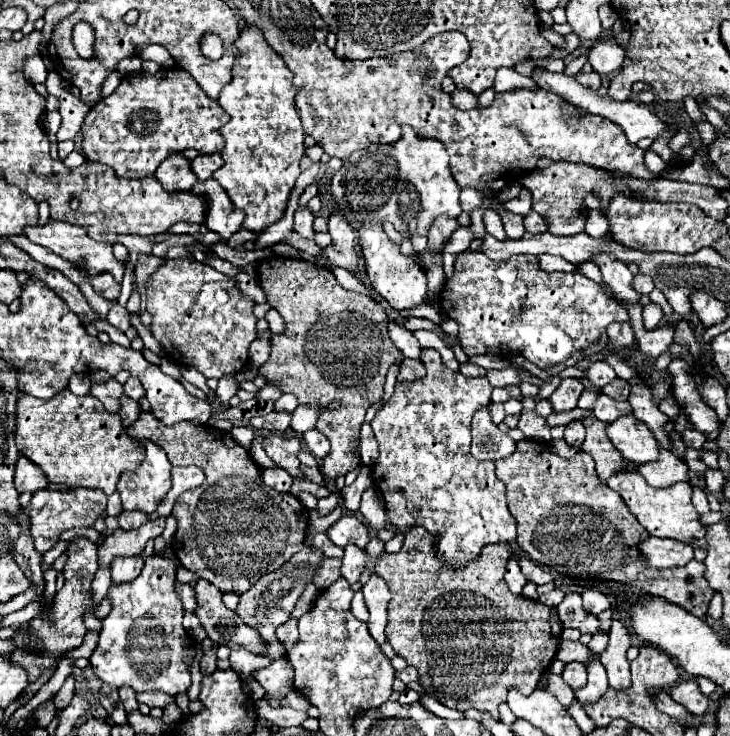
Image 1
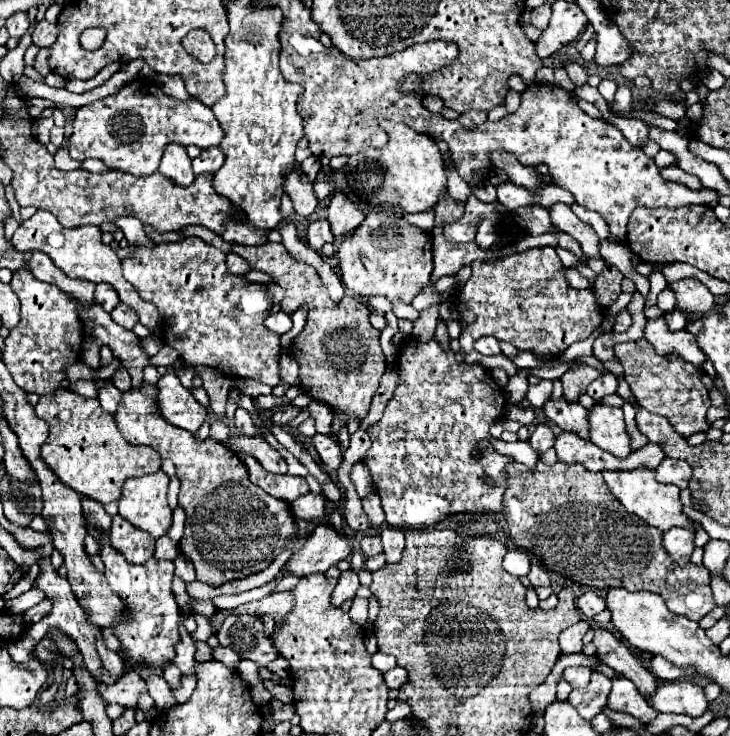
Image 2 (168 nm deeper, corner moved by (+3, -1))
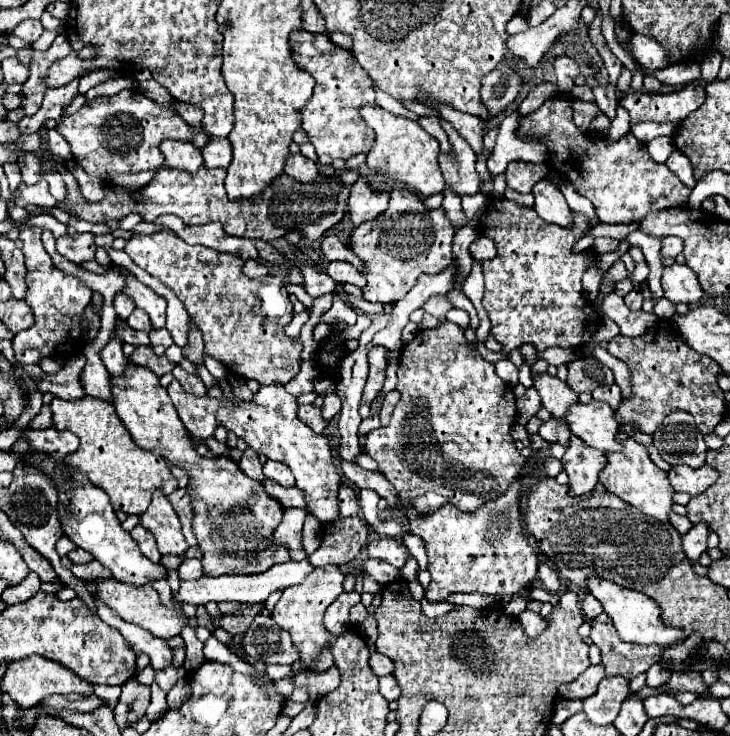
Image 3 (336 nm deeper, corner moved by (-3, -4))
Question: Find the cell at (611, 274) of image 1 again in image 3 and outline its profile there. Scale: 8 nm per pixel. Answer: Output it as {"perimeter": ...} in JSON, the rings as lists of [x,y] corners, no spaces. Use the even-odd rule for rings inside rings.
{"perimeter":[[[548,179],[538,181],[532,187],[532,191],[536,197],[534,209],[544,221],[564,225],[564,227],[572,225],[572,211],[568,207],[564,195],[560,193],[560,189],[552,181],[548,181]]]}

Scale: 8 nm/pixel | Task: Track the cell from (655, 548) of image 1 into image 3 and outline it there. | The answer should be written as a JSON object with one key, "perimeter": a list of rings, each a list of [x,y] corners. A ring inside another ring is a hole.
{"perimeter":[[[704,523],[694,525],[684,537],[682,537],[682,545],[684,545],[684,553],[690,561],[698,561],[700,555],[706,551],[706,539],[708,539],[710,527]]]}

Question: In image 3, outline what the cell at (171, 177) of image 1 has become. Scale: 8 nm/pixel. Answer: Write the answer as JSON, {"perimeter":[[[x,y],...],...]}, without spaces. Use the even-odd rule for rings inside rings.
{"perimeter":[[[166,139],[160,143],[160,151],[166,157],[166,167],[176,167],[182,171],[196,173],[198,167],[204,163],[202,153],[190,141]]]}

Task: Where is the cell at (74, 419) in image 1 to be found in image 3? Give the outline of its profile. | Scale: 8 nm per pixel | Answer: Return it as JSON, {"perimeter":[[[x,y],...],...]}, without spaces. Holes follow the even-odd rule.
{"perimeter":[[[88,395],[76,401],[62,401],[56,397],[52,401],[52,411],[56,429],[68,429],[80,437],[80,449],[70,455],[66,465],[74,465],[74,469],[86,473],[94,485],[106,491],[116,511],[124,511],[126,515],[144,513],[156,489],[166,495],[178,489],[166,461],[134,443],[122,421],[118,421],[112,403]]]}

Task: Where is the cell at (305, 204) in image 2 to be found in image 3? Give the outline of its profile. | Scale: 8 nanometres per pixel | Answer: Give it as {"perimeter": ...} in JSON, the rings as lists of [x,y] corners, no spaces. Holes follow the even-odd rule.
{"perimeter":[[[296,153],[296,155],[286,157],[284,173],[298,177],[298,181],[314,181],[314,177],[318,175],[318,169],[314,161],[306,159],[302,153]]]}

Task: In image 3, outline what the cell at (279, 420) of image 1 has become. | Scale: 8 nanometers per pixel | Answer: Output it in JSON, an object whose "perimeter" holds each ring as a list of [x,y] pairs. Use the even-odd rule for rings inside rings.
{"perimeter":[[[300,405],[298,407],[298,417],[302,417],[302,421],[306,421],[306,425],[314,431],[314,433],[324,433],[326,429],[326,419],[322,417],[320,407],[314,405]]]}

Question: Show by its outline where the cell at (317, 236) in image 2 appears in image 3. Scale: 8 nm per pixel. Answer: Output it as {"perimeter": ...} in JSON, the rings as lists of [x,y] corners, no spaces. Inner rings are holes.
{"perimeter":[[[324,237],[322,239],[322,255],[328,261],[346,261],[350,265],[354,265],[360,273],[364,273],[364,265],[362,261],[352,253],[350,247],[342,245],[336,237]]]}

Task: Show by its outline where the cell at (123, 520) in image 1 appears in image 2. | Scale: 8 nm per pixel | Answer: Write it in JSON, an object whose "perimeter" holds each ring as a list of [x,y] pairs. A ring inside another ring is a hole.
{"perimeter":[[[120,514],[112,518],[110,544],[130,564],[144,564],[148,558],[154,556],[154,538],[148,532],[132,526]]]}

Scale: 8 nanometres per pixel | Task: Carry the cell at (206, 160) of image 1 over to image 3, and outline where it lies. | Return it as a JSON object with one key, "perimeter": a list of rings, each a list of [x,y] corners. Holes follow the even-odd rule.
{"perimeter":[[[210,137],[202,155],[206,167],[228,167],[232,161],[232,145],[224,137]]]}

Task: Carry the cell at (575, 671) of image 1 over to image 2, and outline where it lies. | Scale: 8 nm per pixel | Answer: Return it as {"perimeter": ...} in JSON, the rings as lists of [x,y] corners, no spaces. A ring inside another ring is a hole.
{"perimeter":[[[578,666],[578,668],[566,668],[562,676],[570,682],[572,688],[584,688],[590,682],[590,674],[592,674],[590,668]]]}

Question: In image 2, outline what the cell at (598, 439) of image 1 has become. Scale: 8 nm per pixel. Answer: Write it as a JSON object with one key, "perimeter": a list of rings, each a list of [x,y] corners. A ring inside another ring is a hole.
{"perimeter":[[[562,398],[556,400],[556,402],[554,402],[554,400],[548,400],[548,402],[544,404],[544,412],[546,412],[546,416],[548,416],[554,424],[558,424],[562,430],[574,432],[574,434],[578,434],[580,438],[590,440],[590,438],[588,438],[588,428],[590,428],[590,424],[588,424],[588,410],[586,410],[584,406],[580,406],[578,402],[568,404],[568,402],[564,402]]]}

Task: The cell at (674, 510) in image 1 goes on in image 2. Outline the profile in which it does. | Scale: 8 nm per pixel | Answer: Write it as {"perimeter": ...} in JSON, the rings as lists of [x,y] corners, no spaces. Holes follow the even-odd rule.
{"perimeter":[[[636,468],[636,470],[628,470],[628,472],[602,472],[604,482],[608,484],[610,492],[622,502],[622,506],[638,516],[640,520],[648,522],[650,526],[658,528],[658,530],[670,530],[674,526],[680,528],[688,528],[694,530],[694,522],[682,512],[682,502],[680,502],[680,488],[672,486],[672,484],[660,484],[654,478],[654,472],[644,470],[644,468]]]}

